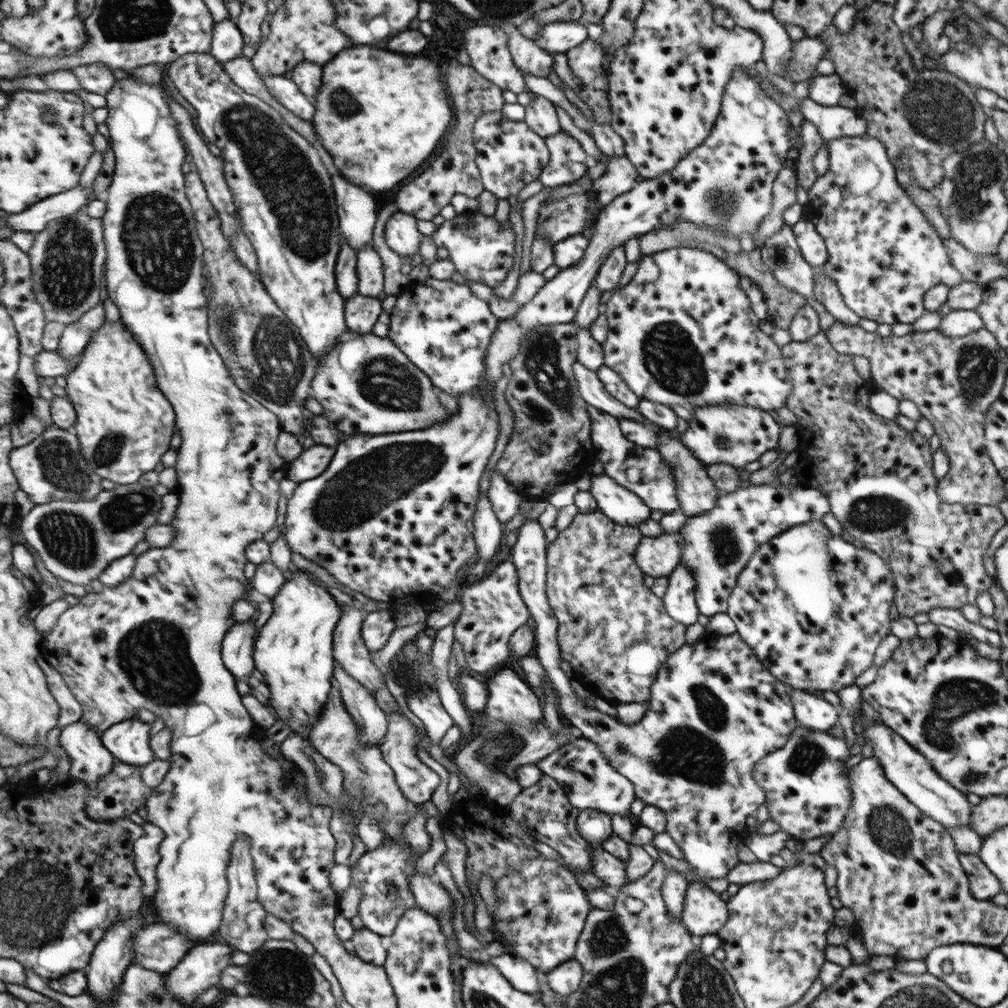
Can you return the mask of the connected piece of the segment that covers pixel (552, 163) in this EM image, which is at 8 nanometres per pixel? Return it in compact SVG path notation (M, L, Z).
M560 132L544 140L549 150L548 164L539 176L544 187L569 184L587 172L590 159L574 137Z

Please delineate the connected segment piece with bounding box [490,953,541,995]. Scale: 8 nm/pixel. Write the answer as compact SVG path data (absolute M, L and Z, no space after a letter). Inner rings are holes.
M505 953L491 958L490 963L496 965L499 972L520 992L534 995L540 991L537 969L521 957Z

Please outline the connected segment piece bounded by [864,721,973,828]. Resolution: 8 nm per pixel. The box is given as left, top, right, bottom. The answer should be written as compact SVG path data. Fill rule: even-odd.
M874 721L864 728L866 739L872 740L874 757L878 757L880 764L883 765L888 780L892 780L892 784L900 789L900 792L907 796L912 804L932 819L940 821L940 824L952 826L967 826L970 824L970 812L972 812L972 804L968 799L968 795L954 788L946 780L932 768L930 762L925 756L922 756L917 750L914 750L910 744L907 744L899 735L896 735L892 728L888 728L886 724L880 721Z

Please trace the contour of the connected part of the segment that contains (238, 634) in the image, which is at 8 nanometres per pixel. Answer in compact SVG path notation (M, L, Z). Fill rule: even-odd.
M255 622L238 623L224 639L224 660L240 680L247 680L257 669L255 645L258 628Z

